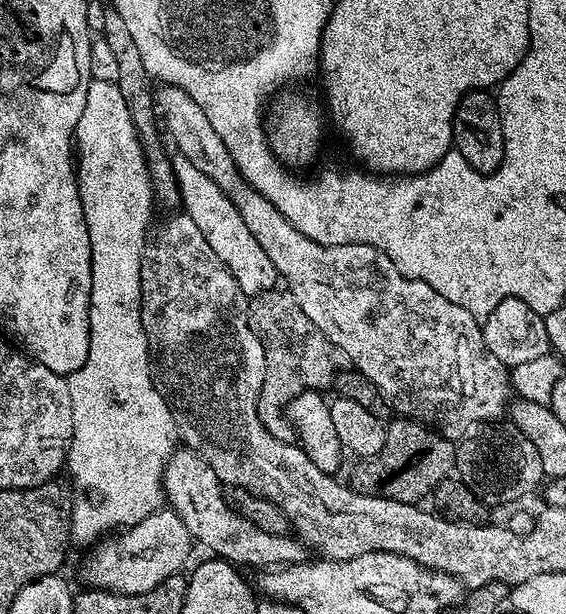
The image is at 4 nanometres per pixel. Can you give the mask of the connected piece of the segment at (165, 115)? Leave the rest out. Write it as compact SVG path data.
M161 84L155 92L155 107L163 121L164 131L167 136L167 131L169 131L169 136L173 139L173 144L177 147L176 151L179 155L187 158L187 162L191 162L191 166L203 170L203 174L207 174L207 178L211 178L211 182L215 182L215 186L219 186L219 190L223 190L223 194L227 194L227 198L233 203L235 210L239 210L239 218L243 218L243 222L247 222L247 230L251 230L251 234L255 234L255 242L259 242L259 246L263 246L263 254L267 254L267 258L271 258L283 284L285 280L284 287L293 295L295 302L299 302L299 310L303 310L303 314L307 314L307 318L311 318L311 322L315 322L315 326L335 346L339 346L339 350L343 350L343 354L347 354L350 365L356 371L367 374L367 378L371 378L371 382L375 382L375 386L379 386L379 390L383 390L383 394L389 399L389 407L394 413L415 420L418 424L425 424L434 432L439 432L454 442L470 435L478 426L500 421L506 415L511 403L510 369L503 362L499 362L499 358L495 358L495 354L491 354L491 350L487 350L487 342L483 342L478 317L463 310L463 306L459 306L455 302L447 302L447 298L443 298L443 294L439 294L439 290L427 286L427 282L407 278L399 270L399 266L395 266L395 262L391 262L391 258L387 258L387 254L383 254L383 250L379 250L375 246L367 246L366 244L327 246L319 242L311 242L311 238L307 238L307 234L299 234L299 230L295 230L295 226L291 226L291 222L287 222L287 218L283 218L281 211L266 196L256 192L244 180L241 172L235 166L227 146L223 146L223 138L219 138L219 134L215 134L215 129L211 127L211 121L207 118L207 114L203 114L203 109L195 103L195 98L191 98L191 94L187 94L187 90L174 84Z

